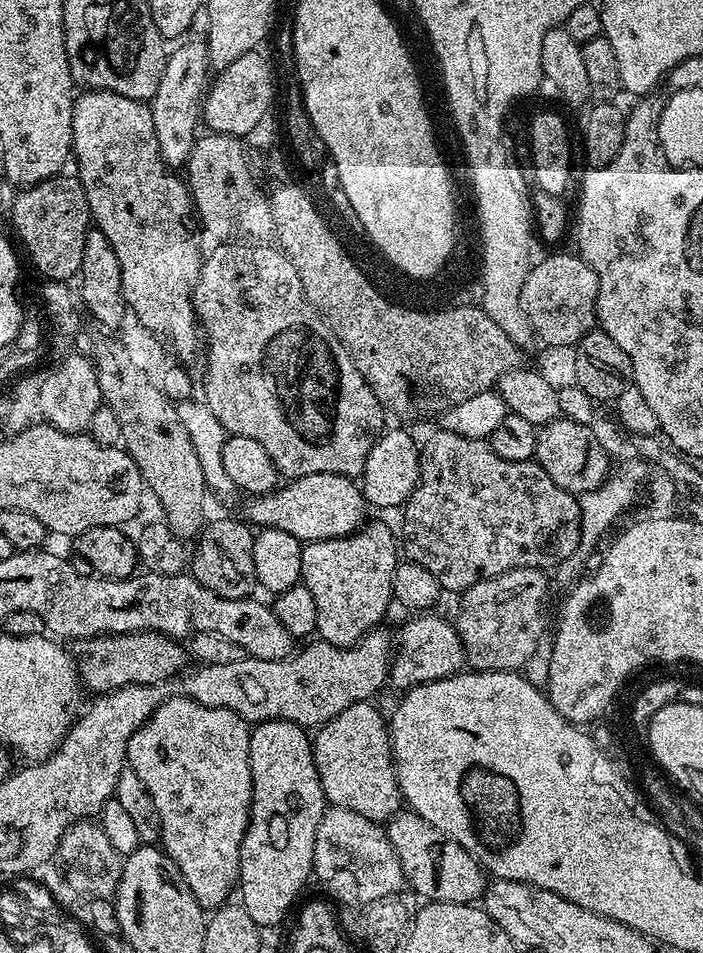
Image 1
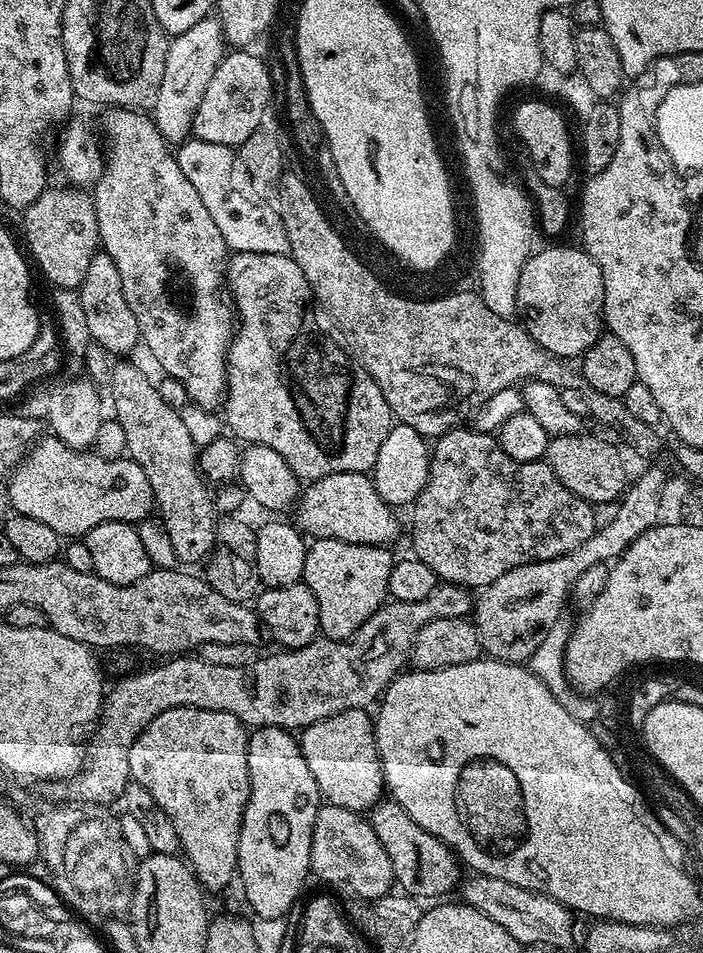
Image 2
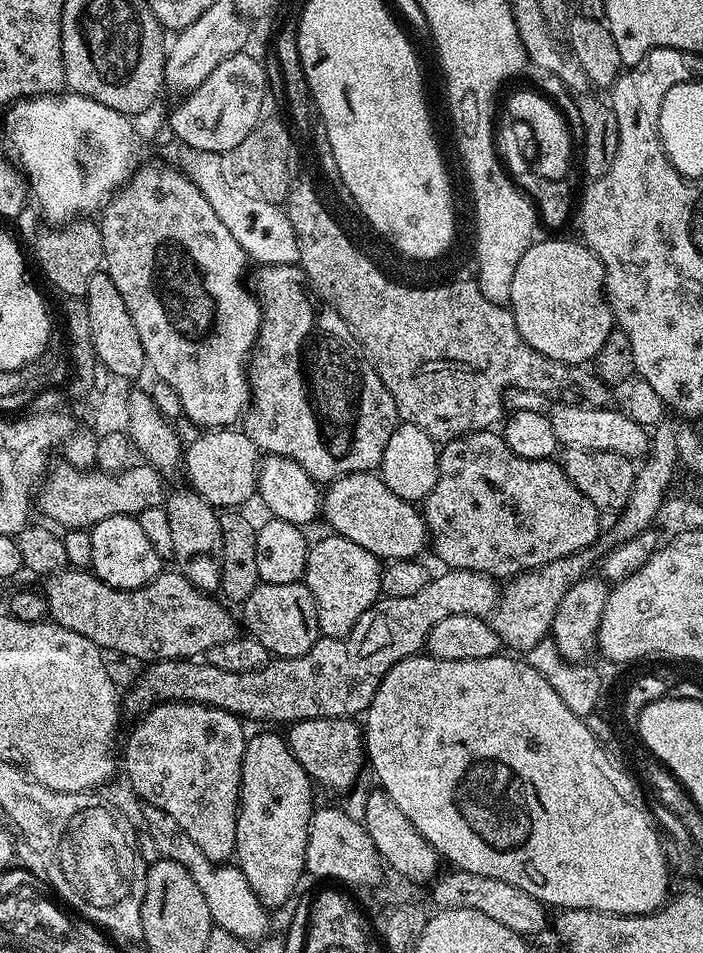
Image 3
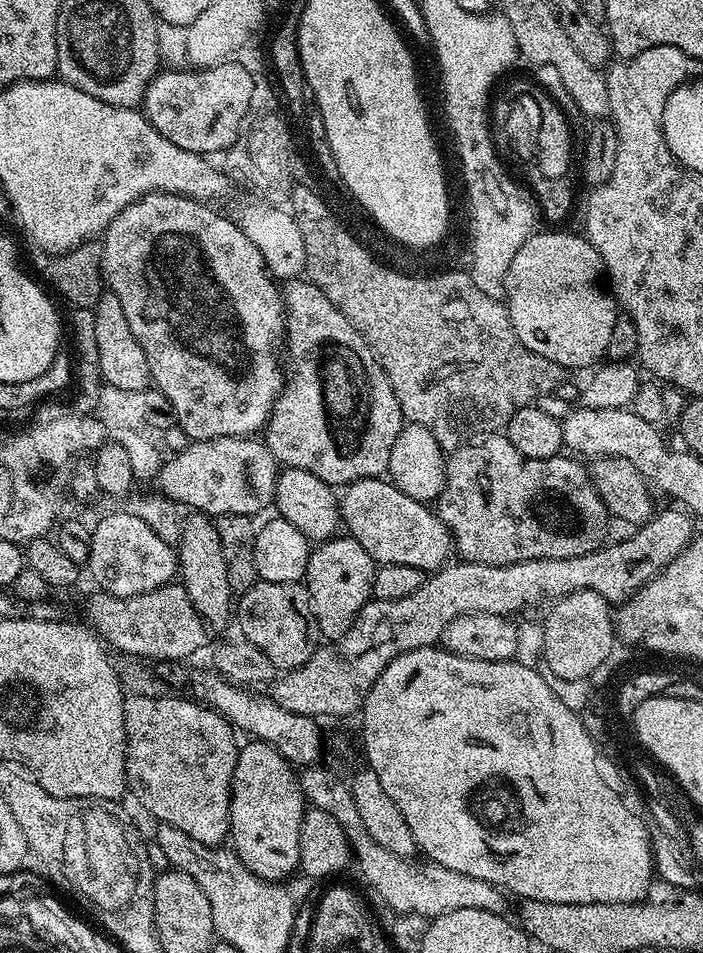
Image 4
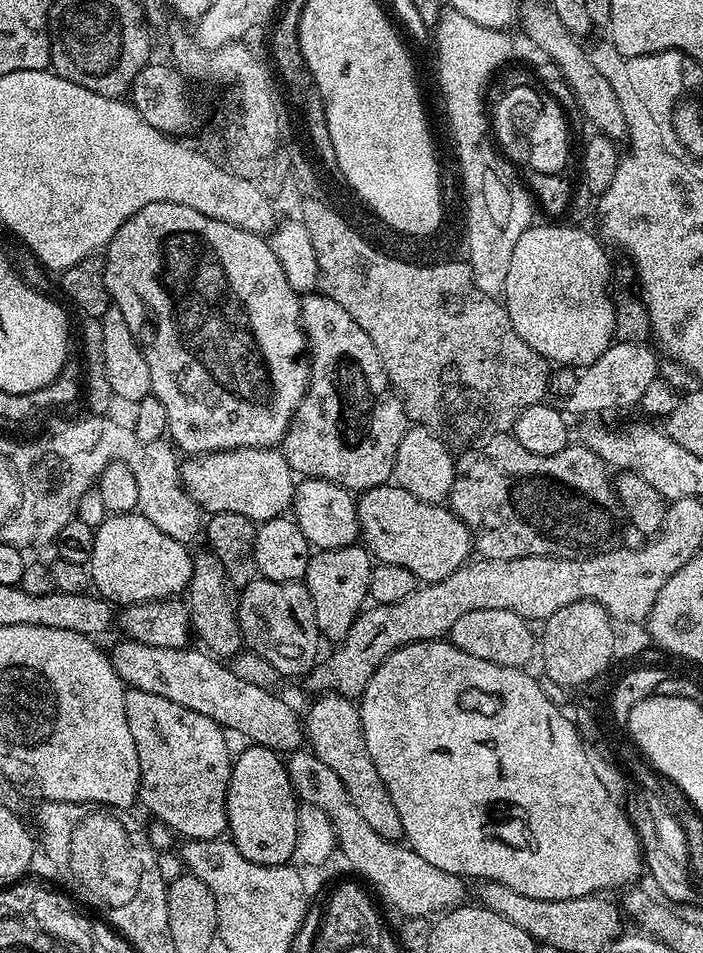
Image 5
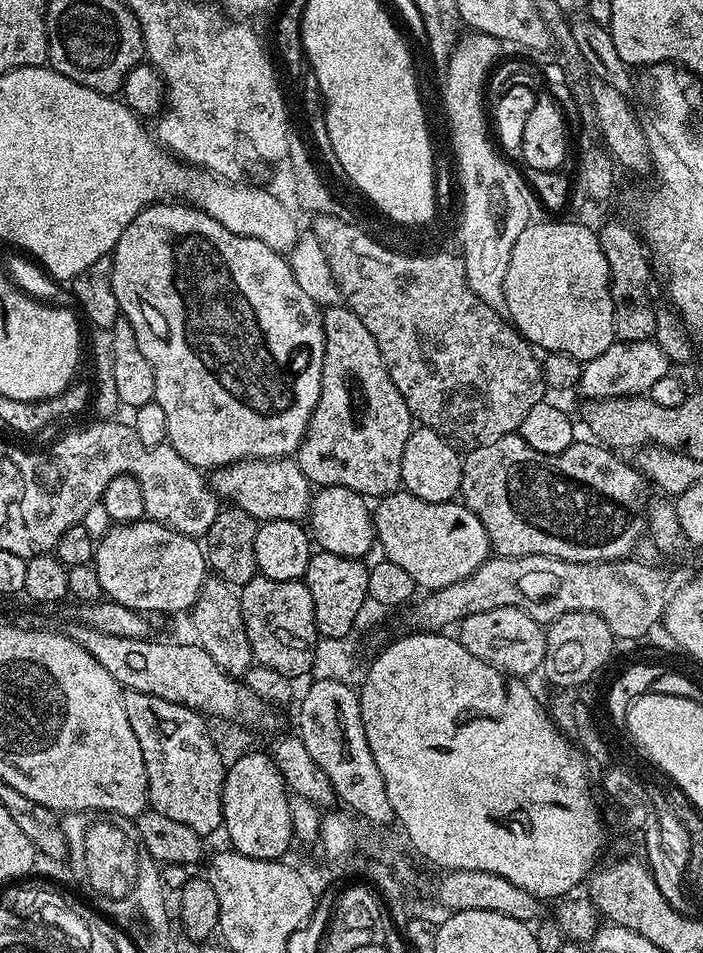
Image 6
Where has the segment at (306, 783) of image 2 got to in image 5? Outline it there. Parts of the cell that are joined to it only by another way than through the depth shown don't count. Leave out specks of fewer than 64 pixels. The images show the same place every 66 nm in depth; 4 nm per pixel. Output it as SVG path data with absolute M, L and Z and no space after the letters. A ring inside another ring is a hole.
M252 744L241 756L237 755L232 761L227 806L227 835L242 854L242 858L250 858L250 862L258 862L262 866L278 866L289 863L295 857L300 809L296 791L290 782L288 765L282 759L281 753L263 748L261 744Z

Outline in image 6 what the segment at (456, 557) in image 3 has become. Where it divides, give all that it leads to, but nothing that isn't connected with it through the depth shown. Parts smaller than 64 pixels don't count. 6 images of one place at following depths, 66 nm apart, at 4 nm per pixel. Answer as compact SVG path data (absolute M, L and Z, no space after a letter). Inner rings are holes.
M518 434L503 436L492 440L489 444L478 444L471 449L469 456L465 455L462 460L462 482L460 483L459 499L468 509L478 516L482 526L486 526L488 541L492 543L492 552L497 556L553 556L566 562L578 562L579 564L598 564L610 560L622 560L633 555L632 547L639 542L640 536L645 535L646 509L648 504L649 481L631 463L619 460L613 449L599 443L580 444L573 442L569 448L562 450L562 454L538 454Z

